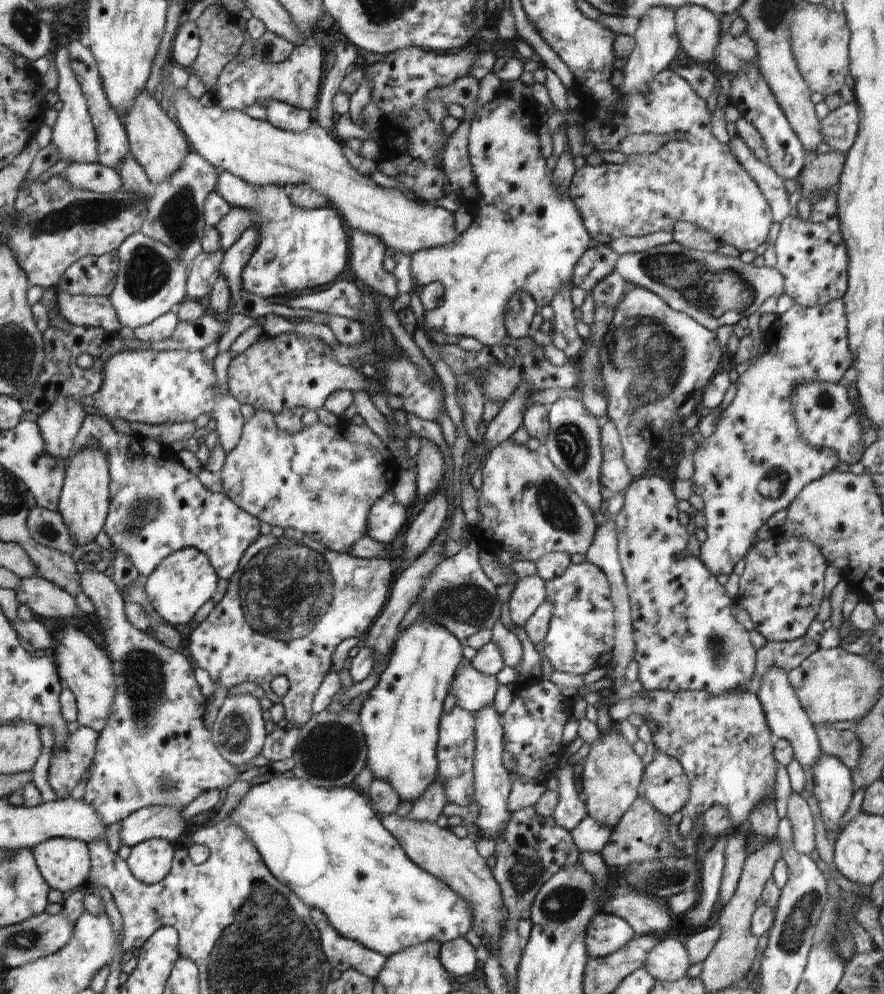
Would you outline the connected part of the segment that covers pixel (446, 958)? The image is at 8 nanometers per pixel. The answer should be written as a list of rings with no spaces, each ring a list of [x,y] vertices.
[[[465,937],[446,941],[441,945],[439,959],[452,978],[468,976],[476,970],[477,960],[474,946],[466,941]]]

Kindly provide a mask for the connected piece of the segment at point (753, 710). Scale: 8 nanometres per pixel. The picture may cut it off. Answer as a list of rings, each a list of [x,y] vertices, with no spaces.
[[[655,690],[648,694],[637,694],[625,701],[614,703],[608,707],[610,718],[621,722],[630,714],[640,714],[642,720],[649,726],[652,742],[660,752],[674,757],[681,765],[690,783],[687,806],[692,812],[702,816],[712,805],[723,806],[728,811],[733,822],[733,830],[747,820],[754,805],[766,797],[772,797],[771,792],[775,781],[775,762],[773,742],[766,715],[756,694],[750,691],[725,693],[714,696],[706,691],[670,691]]]

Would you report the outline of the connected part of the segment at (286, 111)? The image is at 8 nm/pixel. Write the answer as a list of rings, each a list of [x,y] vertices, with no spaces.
[[[268,101],[262,104],[266,108],[266,120],[276,128],[300,132],[306,130],[312,118],[310,111],[289,105],[282,101]]]

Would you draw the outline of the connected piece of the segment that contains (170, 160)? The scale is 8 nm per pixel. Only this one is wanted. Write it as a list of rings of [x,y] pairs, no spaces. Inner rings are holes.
[[[142,91],[125,112],[121,121],[128,137],[130,153],[144,169],[148,180],[153,185],[160,184],[181,167],[192,146],[174,117],[162,109],[148,91]]]

